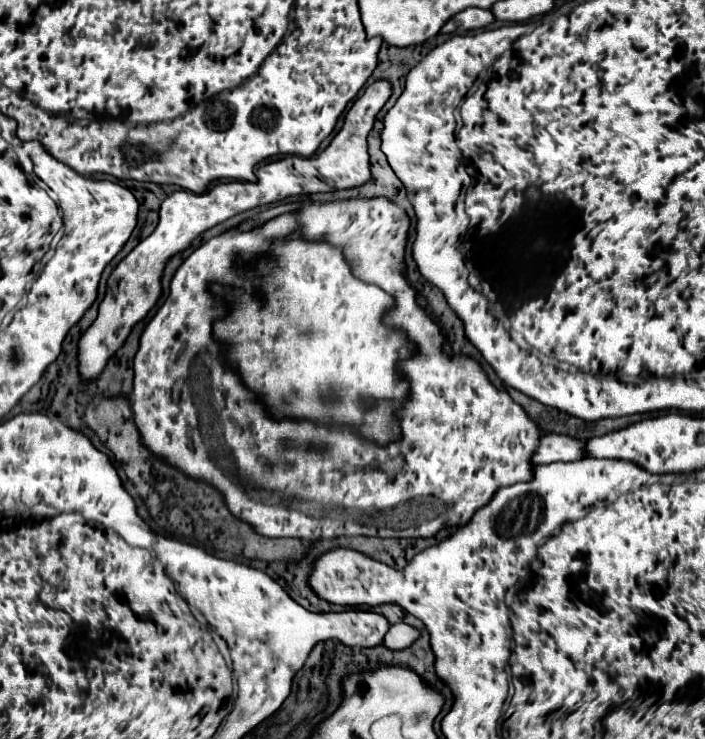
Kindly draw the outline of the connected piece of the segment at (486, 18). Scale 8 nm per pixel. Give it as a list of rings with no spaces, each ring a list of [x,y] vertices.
[[[469,7],[469,9],[457,13],[453,19],[449,19],[441,31],[443,33],[455,33],[459,29],[463,29],[463,31],[475,31],[475,29],[489,27],[493,21],[495,21],[495,17],[493,17],[493,13],[489,9]]]

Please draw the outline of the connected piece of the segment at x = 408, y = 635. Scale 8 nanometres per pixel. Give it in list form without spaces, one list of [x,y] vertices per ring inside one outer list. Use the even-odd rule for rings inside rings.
[[[397,623],[397,625],[393,625],[389,629],[389,633],[385,635],[383,643],[389,649],[405,649],[405,647],[413,645],[419,639],[419,635],[421,635],[419,629],[407,625],[407,623]]]

